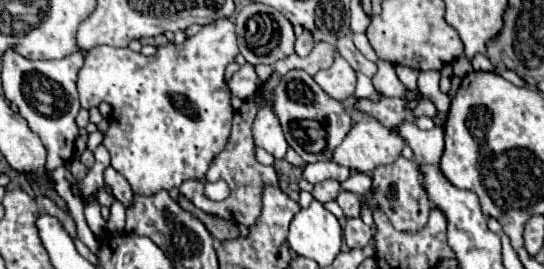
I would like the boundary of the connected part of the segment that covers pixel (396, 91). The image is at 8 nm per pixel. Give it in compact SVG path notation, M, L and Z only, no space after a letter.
M378 59L376 65L378 65L378 73L372 77L372 83L374 83L374 87L376 87L382 95L386 95L386 97L402 97L402 95L412 97L412 95L420 95L418 91L410 93L410 91L404 89L404 85L400 83L400 79L396 77L394 67L392 67L388 61Z

